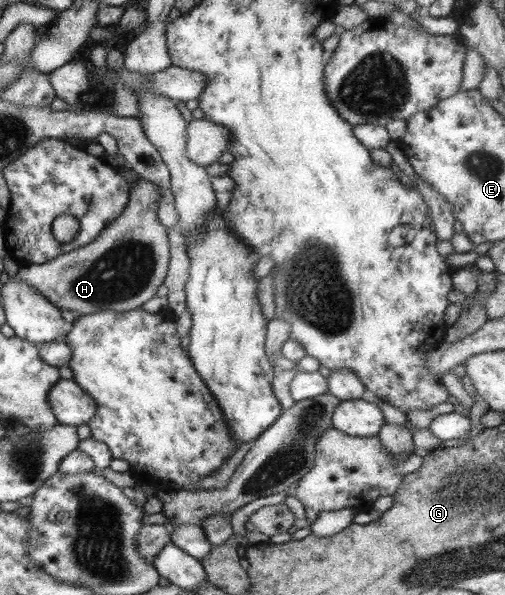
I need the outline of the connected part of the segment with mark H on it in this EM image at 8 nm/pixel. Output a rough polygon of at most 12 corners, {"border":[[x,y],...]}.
{"border":[[141,176],[97,238],[16,276],[76,315],[164,284],[160,188]]}

